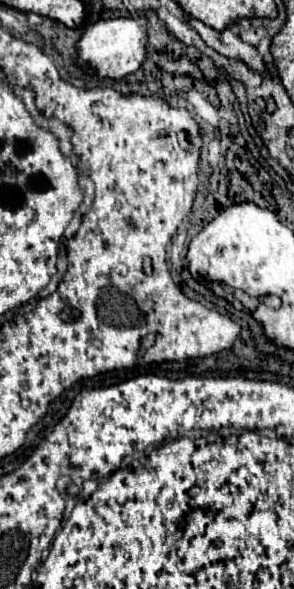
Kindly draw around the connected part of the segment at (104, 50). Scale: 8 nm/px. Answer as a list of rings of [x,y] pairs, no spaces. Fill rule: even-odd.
[[[118,17],[108,21],[96,21],[86,27],[82,39],[78,41],[78,59],[80,63],[90,63],[100,77],[122,79],[128,73],[134,73],[146,59],[148,43],[148,19],[146,17]]]

